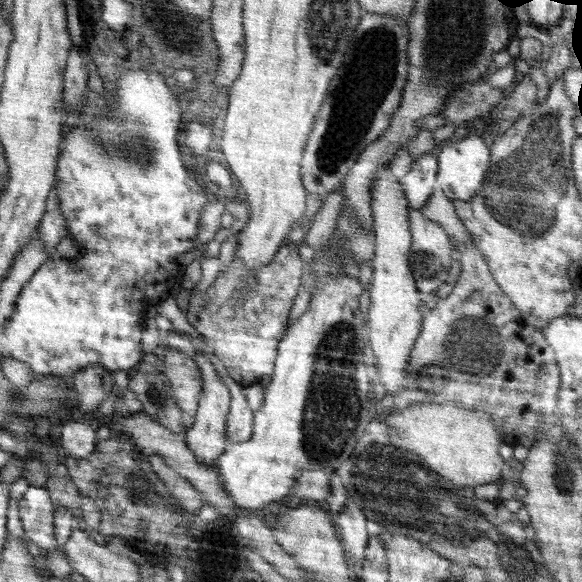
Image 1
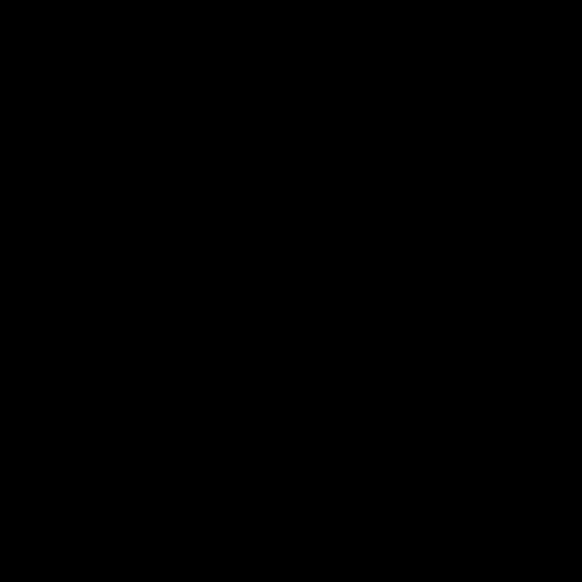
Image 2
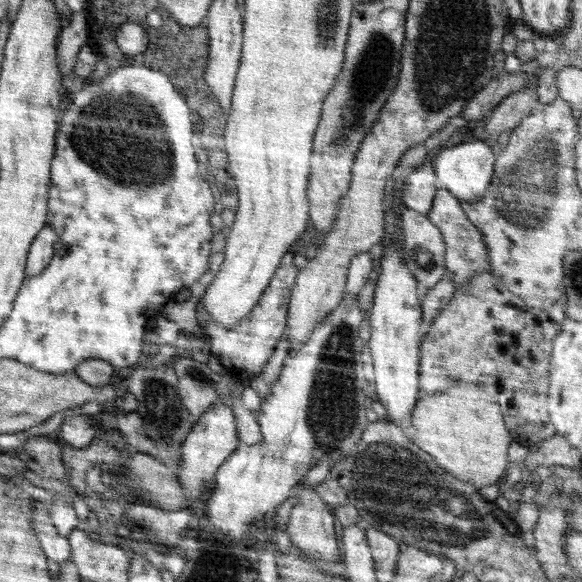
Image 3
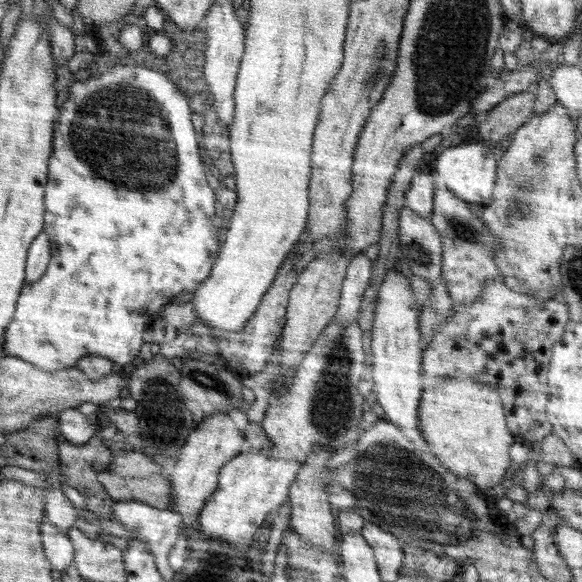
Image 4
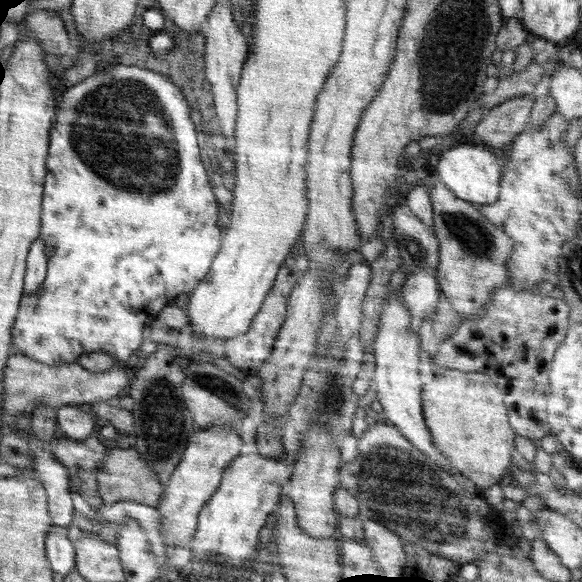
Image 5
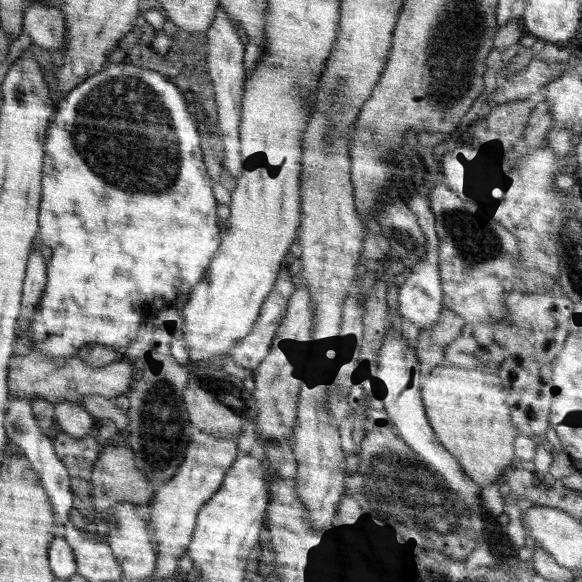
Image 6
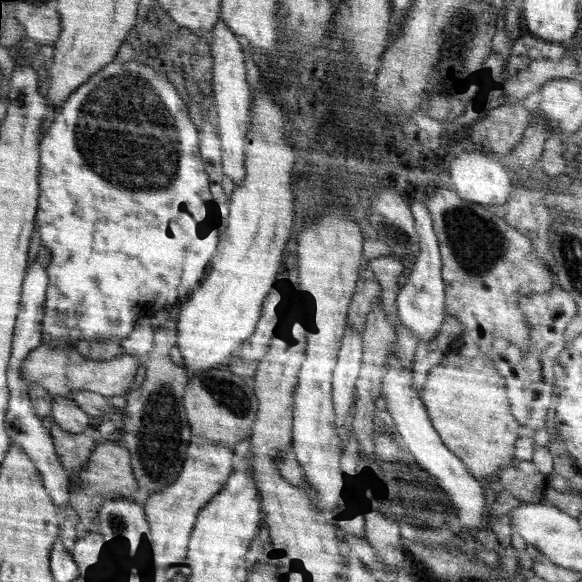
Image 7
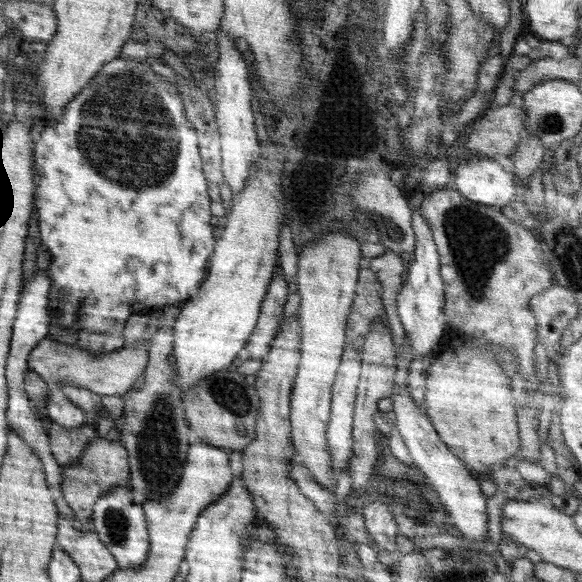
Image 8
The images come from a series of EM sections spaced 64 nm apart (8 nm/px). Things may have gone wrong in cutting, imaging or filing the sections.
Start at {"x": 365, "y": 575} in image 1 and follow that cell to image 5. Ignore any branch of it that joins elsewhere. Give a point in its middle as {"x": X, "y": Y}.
{"x": 389, "y": 553}

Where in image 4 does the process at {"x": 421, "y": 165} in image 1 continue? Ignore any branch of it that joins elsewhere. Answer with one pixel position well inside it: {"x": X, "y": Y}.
{"x": 420, "y": 197}

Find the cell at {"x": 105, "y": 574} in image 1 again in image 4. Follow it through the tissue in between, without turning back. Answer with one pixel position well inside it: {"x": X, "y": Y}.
{"x": 99, "y": 561}

